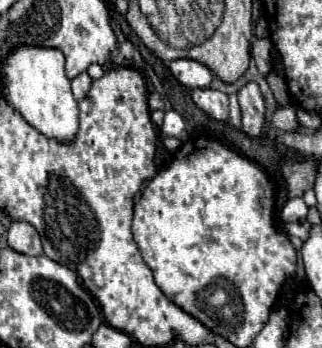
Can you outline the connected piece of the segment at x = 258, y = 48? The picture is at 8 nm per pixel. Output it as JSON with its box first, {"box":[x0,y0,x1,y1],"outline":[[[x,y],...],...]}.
{"box":[252,37,272,75],"outline":[[[260,37],[252,43],[252,57],[262,75],[268,75],[270,71],[270,49],[272,49],[270,37]]]}

